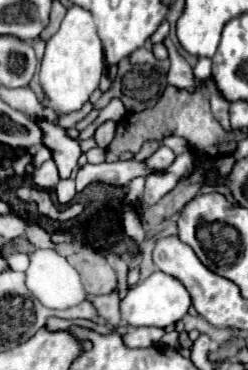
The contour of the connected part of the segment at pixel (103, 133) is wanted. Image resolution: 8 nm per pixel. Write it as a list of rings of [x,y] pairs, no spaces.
[[[107,120],[107,122],[103,122],[97,130],[95,130],[95,134],[93,134],[93,138],[95,138],[95,142],[97,142],[97,146],[99,148],[107,148],[109,146],[109,142],[113,140],[113,136],[115,136],[115,122],[113,120]]]

